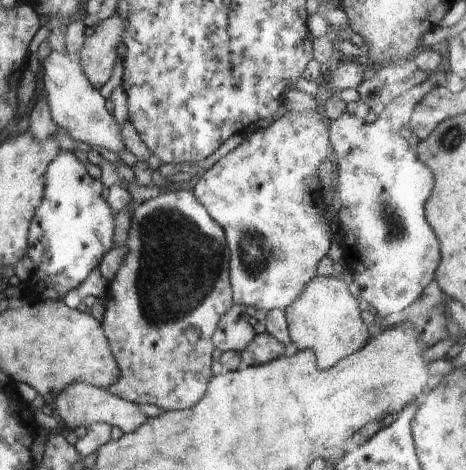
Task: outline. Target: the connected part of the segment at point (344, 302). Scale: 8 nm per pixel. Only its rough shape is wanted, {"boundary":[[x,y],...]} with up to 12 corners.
{"boundary":[[318,274],[285,310],[324,368],[370,336],[343,278]]}

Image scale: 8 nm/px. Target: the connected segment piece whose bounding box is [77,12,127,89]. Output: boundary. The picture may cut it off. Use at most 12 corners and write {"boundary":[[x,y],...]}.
{"boundary":[[115,12],[86,37],[77,58],[97,89],[110,80],[127,18]]}

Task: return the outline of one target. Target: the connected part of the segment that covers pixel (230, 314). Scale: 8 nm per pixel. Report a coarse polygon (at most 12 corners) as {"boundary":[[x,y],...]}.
{"boundary":[[236,305],[217,325],[213,340],[224,351],[241,353],[259,325],[254,311]]}

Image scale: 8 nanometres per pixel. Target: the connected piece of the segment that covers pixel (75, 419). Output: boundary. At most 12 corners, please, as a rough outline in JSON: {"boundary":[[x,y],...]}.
{"boundary":[[79,382],[53,408],[72,430],[108,423],[121,433],[148,420],[139,404]]}

